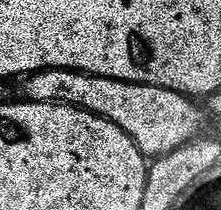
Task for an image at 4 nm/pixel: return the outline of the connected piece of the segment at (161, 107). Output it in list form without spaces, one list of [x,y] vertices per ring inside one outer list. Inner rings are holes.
[[[63,68],[41,70],[38,74],[28,75],[24,82],[24,101],[74,106],[111,120],[111,124],[123,128],[123,132],[135,140],[139,152],[149,160],[162,158],[183,148],[183,144],[202,133],[201,110],[197,107],[200,105],[194,99],[167,88],[120,82]]]

